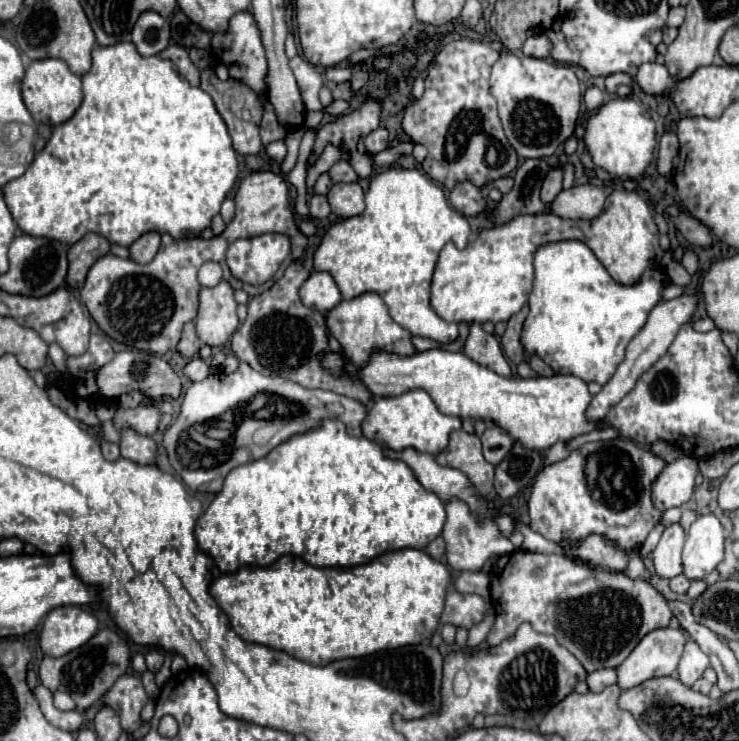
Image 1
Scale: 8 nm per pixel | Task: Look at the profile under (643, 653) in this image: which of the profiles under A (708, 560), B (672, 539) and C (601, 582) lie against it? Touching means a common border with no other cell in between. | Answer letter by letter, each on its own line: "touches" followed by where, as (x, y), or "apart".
A: apart
B: apart
C: touches (639, 642)

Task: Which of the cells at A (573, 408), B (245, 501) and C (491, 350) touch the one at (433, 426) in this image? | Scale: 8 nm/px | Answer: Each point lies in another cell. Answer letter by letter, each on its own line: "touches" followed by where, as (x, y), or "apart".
A: touches (428, 394)
B: touches (372, 439)
C: apart

